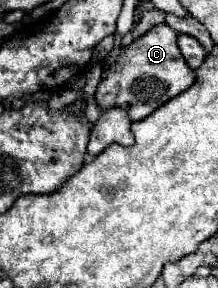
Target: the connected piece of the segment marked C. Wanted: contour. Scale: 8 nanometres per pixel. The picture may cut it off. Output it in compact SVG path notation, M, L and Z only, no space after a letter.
M164 22L156 24L144 36L134 40L130 46L120 46L120 56L108 66L106 76L96 88L96 102L100 108L124 108L130 120L142 120L160 108L170 98L190 88L196 80L194 70L184 62L178 44L178 34Z

